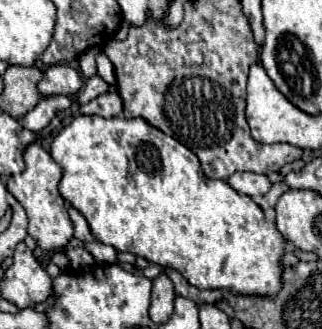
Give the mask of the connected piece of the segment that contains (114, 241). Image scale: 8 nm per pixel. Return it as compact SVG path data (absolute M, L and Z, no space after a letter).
M79 115L55 135L51 157L63 169L59 185L63 199L85 215L97 241L151 263L173 267L197 289L229 289L231 293L263 295L267 299L281 291L281 257L287 239L279 235L275 223L265 219L261 207L251 197L239 195L227 181L205 177L197 155L177 139L149 123L141 127L137 119Z

